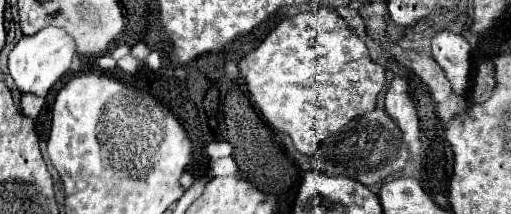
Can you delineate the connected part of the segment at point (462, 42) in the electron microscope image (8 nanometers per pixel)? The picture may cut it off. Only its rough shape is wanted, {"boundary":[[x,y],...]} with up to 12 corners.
{"boundary":[[449,30],[431,40],[431,54],[453,92],[469,88],[469,42]]}

